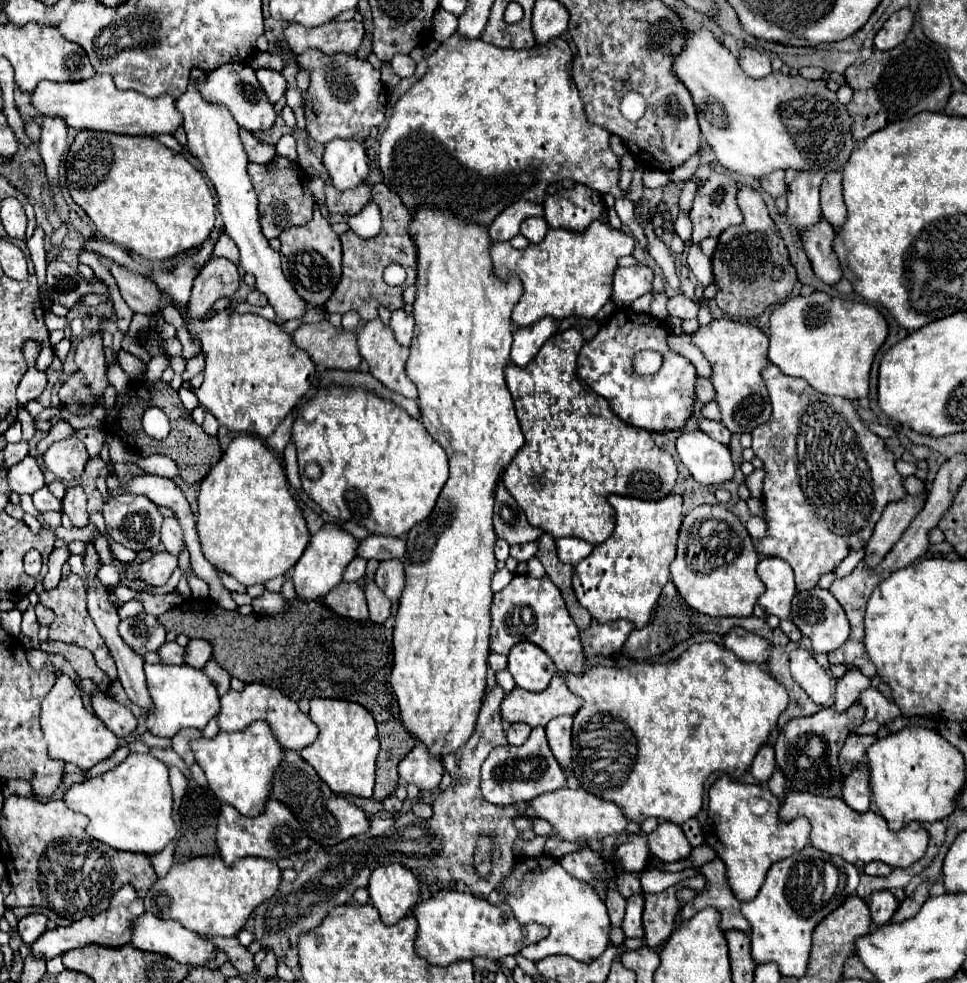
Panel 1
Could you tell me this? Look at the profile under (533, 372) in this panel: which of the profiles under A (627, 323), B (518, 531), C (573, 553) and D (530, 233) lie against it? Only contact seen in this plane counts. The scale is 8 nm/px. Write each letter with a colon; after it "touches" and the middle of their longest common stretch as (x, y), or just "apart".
A: touches (603, 396)
B: touches (520, 507)
C: touches (577, 538)
D: apart

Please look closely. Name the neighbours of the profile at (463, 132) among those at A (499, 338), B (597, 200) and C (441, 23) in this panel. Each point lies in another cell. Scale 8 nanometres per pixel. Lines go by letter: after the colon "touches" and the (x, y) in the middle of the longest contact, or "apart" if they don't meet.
A: touches (451, 214)
B: touches (590, 187)
C: touches (448, 38)

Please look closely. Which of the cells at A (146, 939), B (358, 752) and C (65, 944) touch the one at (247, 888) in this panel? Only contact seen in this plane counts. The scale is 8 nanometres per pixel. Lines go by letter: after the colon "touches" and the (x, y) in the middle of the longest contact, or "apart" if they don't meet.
A: touches (176, 921)
B: apart
C: touches (143, 904)

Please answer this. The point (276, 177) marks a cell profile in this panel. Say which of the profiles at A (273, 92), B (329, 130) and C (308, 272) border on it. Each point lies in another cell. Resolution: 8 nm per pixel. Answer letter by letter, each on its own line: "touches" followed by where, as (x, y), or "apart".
A: apart
B: apart
C: touches (302, 224)

